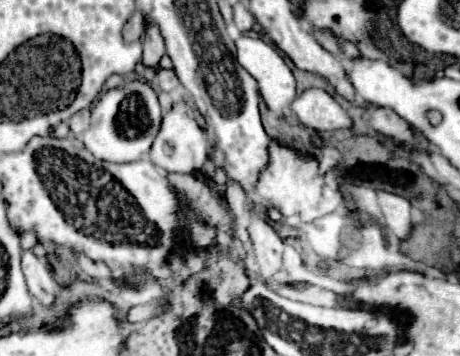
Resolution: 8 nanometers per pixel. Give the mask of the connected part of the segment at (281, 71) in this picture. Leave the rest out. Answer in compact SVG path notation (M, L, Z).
M248 36L238 38L236 40L236 48L238 48L238 62L258 82L260 96L264 98L266 108L272 110L272 112L280 112L280 114L286 112L290 102L296 98L296 80L294 80L294 74L290 72L290 68L284 64L284 60L278 54L278 50L268 46L260 38L248 38Z

